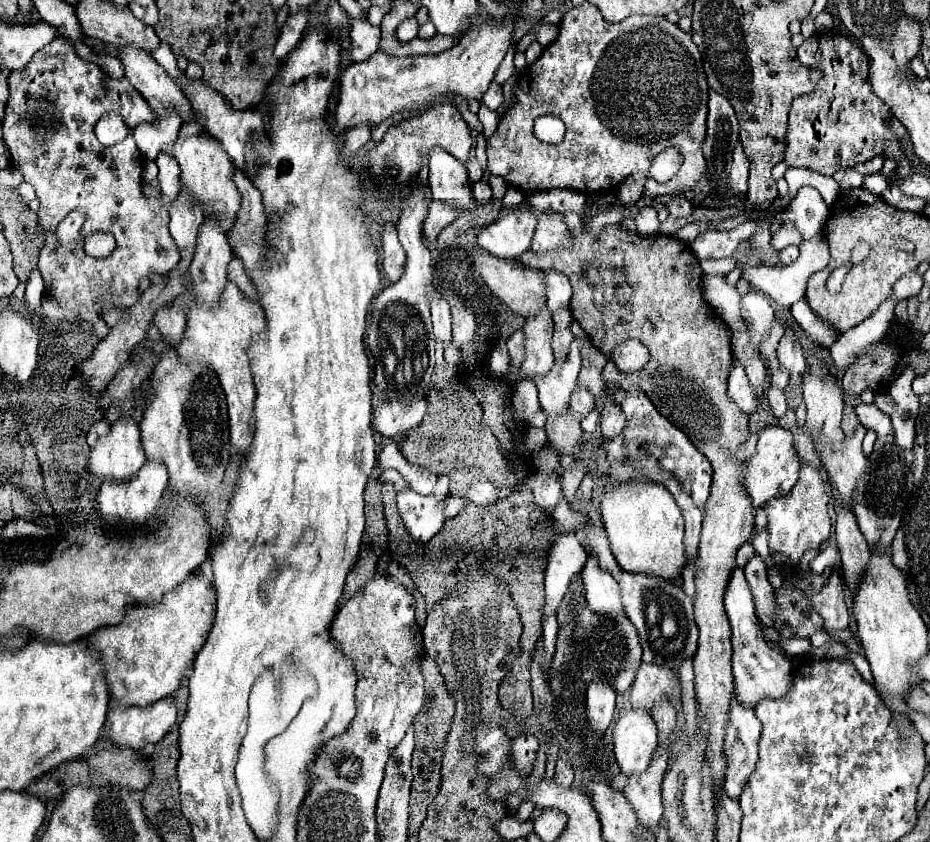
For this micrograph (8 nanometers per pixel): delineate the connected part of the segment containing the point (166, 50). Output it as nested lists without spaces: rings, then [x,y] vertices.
[[[161,42],[159,48],[155,48],[153,52],[153,58],[167,70],[169,76],[175,78],[177,82],[177,76],[179,76],[179,68],[177,68],[177,62],[175,62],[175,54],[171,50],[171,46],[167,46],[167,42]]]

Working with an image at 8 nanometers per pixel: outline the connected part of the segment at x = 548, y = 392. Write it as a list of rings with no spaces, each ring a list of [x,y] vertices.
[[[575,340],[569,348],[565,360],[555,362],[549,374],[541,378],[533,378],[539,390],[539,404],[549,418],[563,414],[569,406],[569,396],[577,384],[579,374],[579,340]]]

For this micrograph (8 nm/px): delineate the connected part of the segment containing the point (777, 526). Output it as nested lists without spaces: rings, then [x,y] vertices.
[[[801,462],[801,470],[799,470],[799,480],[793,486],[793,490],[781,498],[773,498],[769,500],[763,508],[769,516],[769,550],[773,554],[781,554],[785,560],[785,564],[789,564],[791,568],[797,568],[797,564],[801,562],[803,554],[807,550],[815,550],[821,546],[821,542],[825,542],[831,534],[831,520],[827,514],[827,492],[825,492],[825,484],[819,476],[819,472]]]

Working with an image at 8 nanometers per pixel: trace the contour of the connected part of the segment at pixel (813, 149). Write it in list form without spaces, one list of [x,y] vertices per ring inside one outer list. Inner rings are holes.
[[[815,34],[797,48],[797,56],[805,66],[823,70],[823,78],[817,92],[793,100],[785,150],[787,166],[805,166],[823,176],[833,176],[837,170],[863,164],[881,154],[883,142],[893,138],[893,114],[869,86],[867,56],[861,46],[843,36]]]

